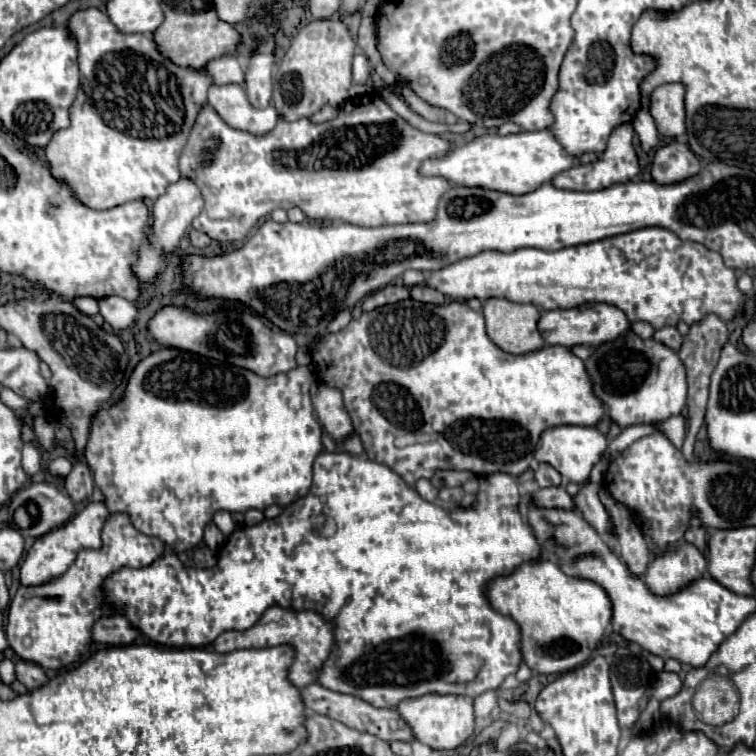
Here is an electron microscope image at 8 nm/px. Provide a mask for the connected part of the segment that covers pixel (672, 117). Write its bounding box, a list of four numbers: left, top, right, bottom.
[649,85,685,141]

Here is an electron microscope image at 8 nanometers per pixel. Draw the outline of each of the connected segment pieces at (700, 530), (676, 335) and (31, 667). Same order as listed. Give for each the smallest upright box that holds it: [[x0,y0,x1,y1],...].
[[685,515,707,551],[653,327,683,351],[15,661,47,689]]

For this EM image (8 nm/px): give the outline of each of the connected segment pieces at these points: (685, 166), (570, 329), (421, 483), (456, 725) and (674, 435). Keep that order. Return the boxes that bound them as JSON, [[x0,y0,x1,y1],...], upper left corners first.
[[651,143,701,183],[539,303,629,345],[415,479,439,501],[397,695,473,749],[659,415,685,449]]

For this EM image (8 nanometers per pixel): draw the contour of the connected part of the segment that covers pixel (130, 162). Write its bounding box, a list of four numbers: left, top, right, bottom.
[45,9,213,209]

